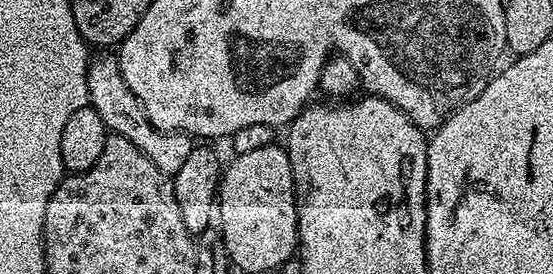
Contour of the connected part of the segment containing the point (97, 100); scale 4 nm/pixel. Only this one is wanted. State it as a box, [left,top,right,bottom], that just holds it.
[88,55,194,177]

